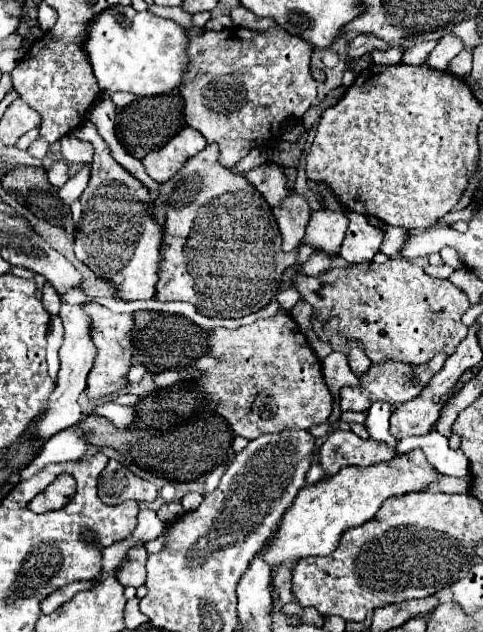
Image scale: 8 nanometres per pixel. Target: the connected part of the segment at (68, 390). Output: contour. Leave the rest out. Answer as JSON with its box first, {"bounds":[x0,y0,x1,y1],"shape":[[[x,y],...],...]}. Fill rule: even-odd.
{"bounds":[30,304,96,450],"shape":[[[62,304],[62,310],[60,310],[58,316],[64,324],[64,344],[60,348],[60,370],[58,370],[56,388],[48,396],[44,410],[34,420],[34,428],[30,432],[30,440],[36,442],[34,450],[38,450],[50,436],[60,432],[62,428],[76,426],[82,420],[82,410],[78,406],[78,396],[86,388],[86,378],[88,378],[88,372],[90,372],[90,368],[94,364],[94,358],[96,358],[96,348],[94,348],[92,338],[90,338],[90,322],[88,322],[88,316],[82,310],[82,304],[78,304],[78,306]]]}

